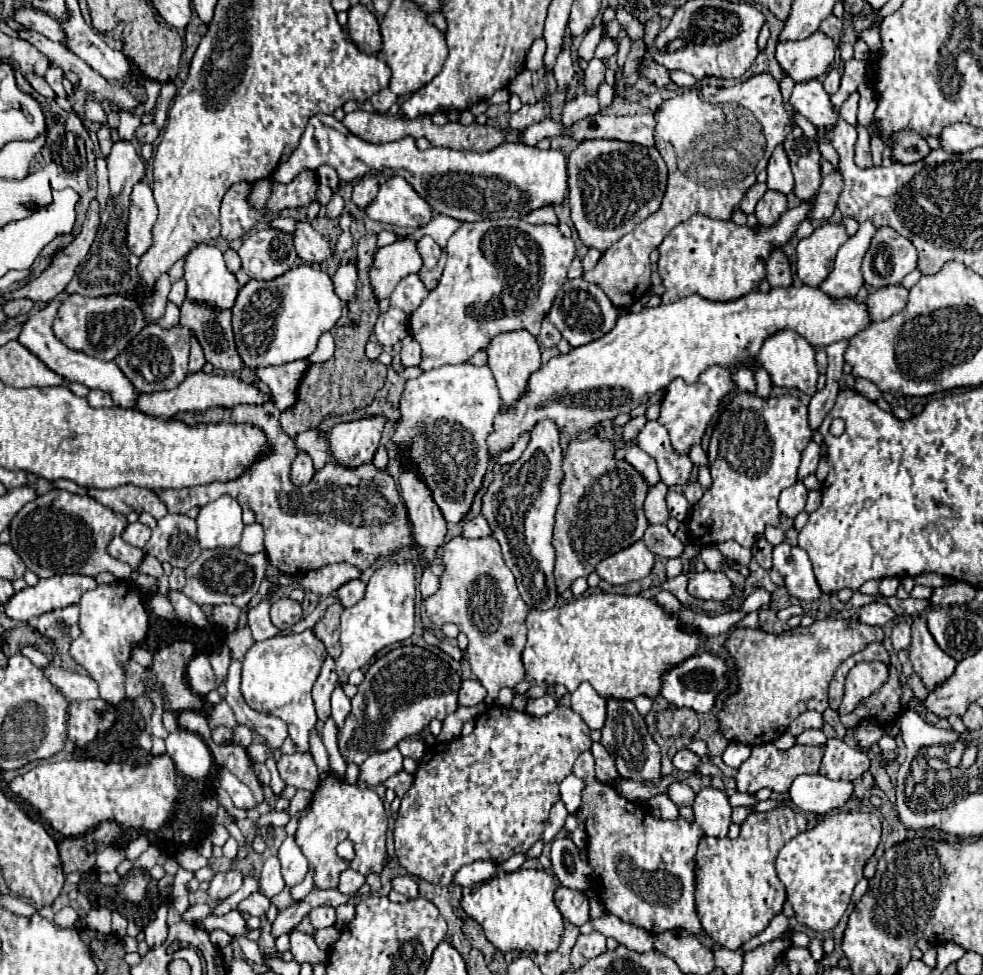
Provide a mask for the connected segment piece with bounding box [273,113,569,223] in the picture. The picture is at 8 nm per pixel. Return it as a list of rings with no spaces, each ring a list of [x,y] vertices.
[[[323,113],[309,119],[299,147],[291,153],[289,161],[277,167],[273,181],[287,185],[303,169],[313,171],[319,165],[335,167],[341,183],[359,179],[365,173],[401,175],[421,197],[425,197],[425,201],[429,201],[435,213],[469,223],[499,217],[521,219],[535,209],[561,205],[569,195],[567,157],[561,149],[541,151],[521,143],[501,143],[499,147],[485,153],[453,151],[443,147],[419,151],[411,137],[385,145],[373,145],[349,133],[345,125],[333,115]]]

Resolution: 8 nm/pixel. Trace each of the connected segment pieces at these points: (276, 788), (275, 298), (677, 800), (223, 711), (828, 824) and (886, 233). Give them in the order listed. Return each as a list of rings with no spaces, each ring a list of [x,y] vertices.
[[[270,756],[270,757],[267,757],[267,761],[265,761],[265,763],[267,763],[267,767],[271,773],[270,787],[275,794],[280,794],[284,790],[286,784],[280,778],[279,772],[277,770],[277,766],[276,766],[276,761],[273,760],[273,756]]]
[[[301,263],[273,281],[253,279],[239,291],[237,303],[231,309],[237,351],[251,369],[307,359],[321,333],[335,327],[341,311],[343,301],[333,289],[333,277],[319,265]]]
[[[681,781],[671,784],[668,788],[667,795],[677,807],[692,807],[696,796],[695,792]]]
[[[221,701],[219,705],[215,705],[215,709],[213,709],[211,715],[209,715],[209,727],[215,729],[215,727],[219,727],[219,725],[225,725],[225,727],[231,727],[231,729],[239,725],[237,719],[235,719],[235,713],[233,713],[233,709],[227,705],[227,701]]]
[[[833,811],[829,813],[817,827],[799,833],[793,841],[785,843],[777,855],[777,875],[787,889],[787,899],[797,901],[797,921],[815,931],[833,929],[839,919],[845,915],[847,905],[851,903],[853,887],[863,879],[863,867],[867,859],[875,853],[881,841],[881,821],[875,813],[845,813]]]
[[[891,227],[877,229],[862,261],[864,283],[873,289],[897,285],[917,267],[917,249]]]

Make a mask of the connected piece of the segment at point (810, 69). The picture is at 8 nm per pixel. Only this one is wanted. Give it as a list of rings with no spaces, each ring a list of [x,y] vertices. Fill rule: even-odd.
[[[813,33],[811,39],[779,43],[775,59],[795,83],[805,83],[827,73],[827,67],[833,63],[833,55],[833,41],[823,33]]]

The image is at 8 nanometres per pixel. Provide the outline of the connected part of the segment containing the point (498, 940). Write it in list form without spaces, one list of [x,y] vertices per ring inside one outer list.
[[[519,869],[513,873],[497,875],[487,883],[475,885],[463,895],[461,907],[483,927],[487,941],[493,943],[495,949],[503,953],[551,953],[559,947],[563,933],[563,917],[553,901],[553,893],[553,877],[543,869]]]

